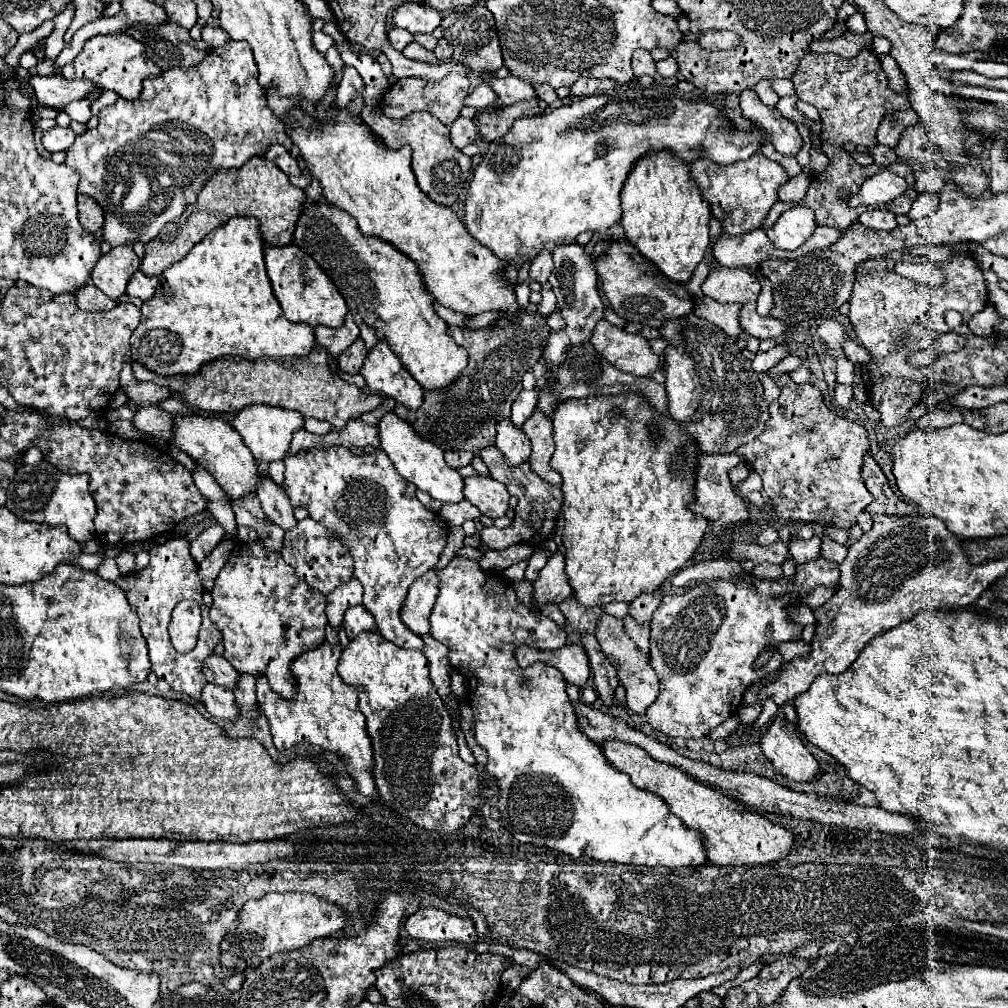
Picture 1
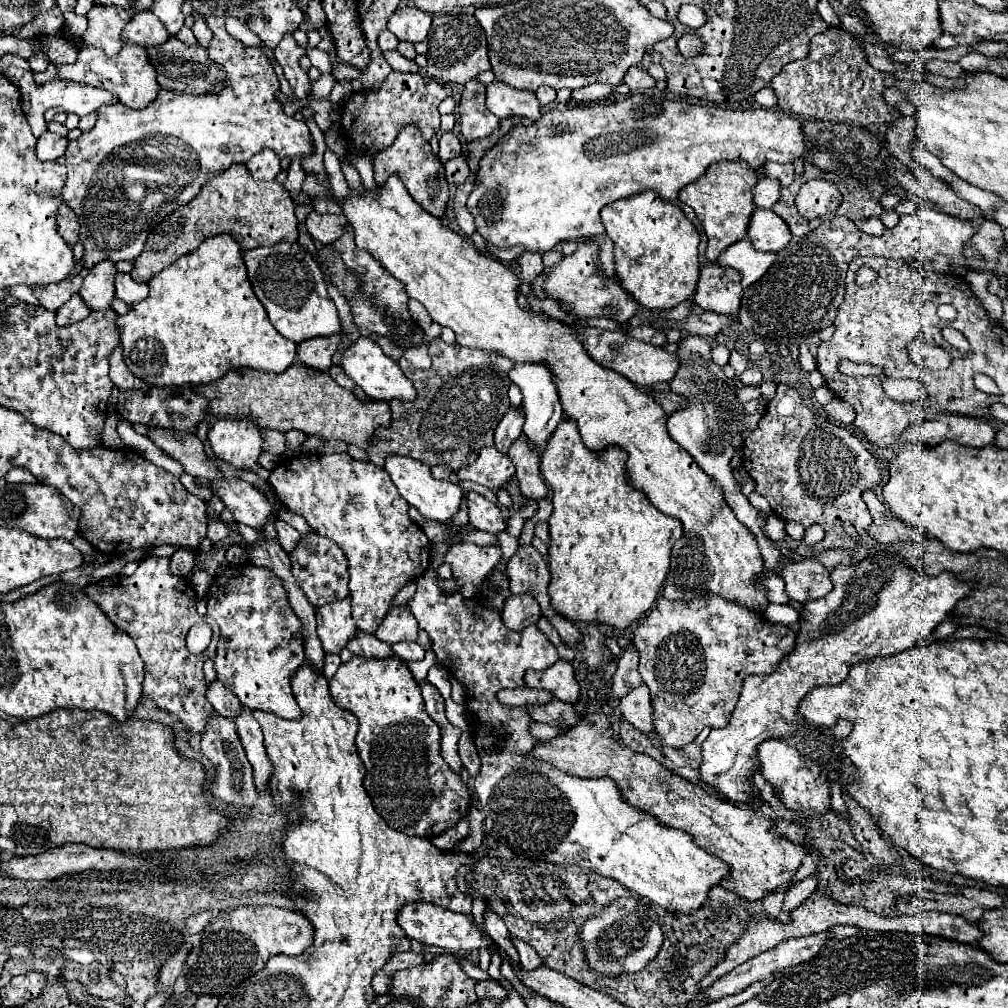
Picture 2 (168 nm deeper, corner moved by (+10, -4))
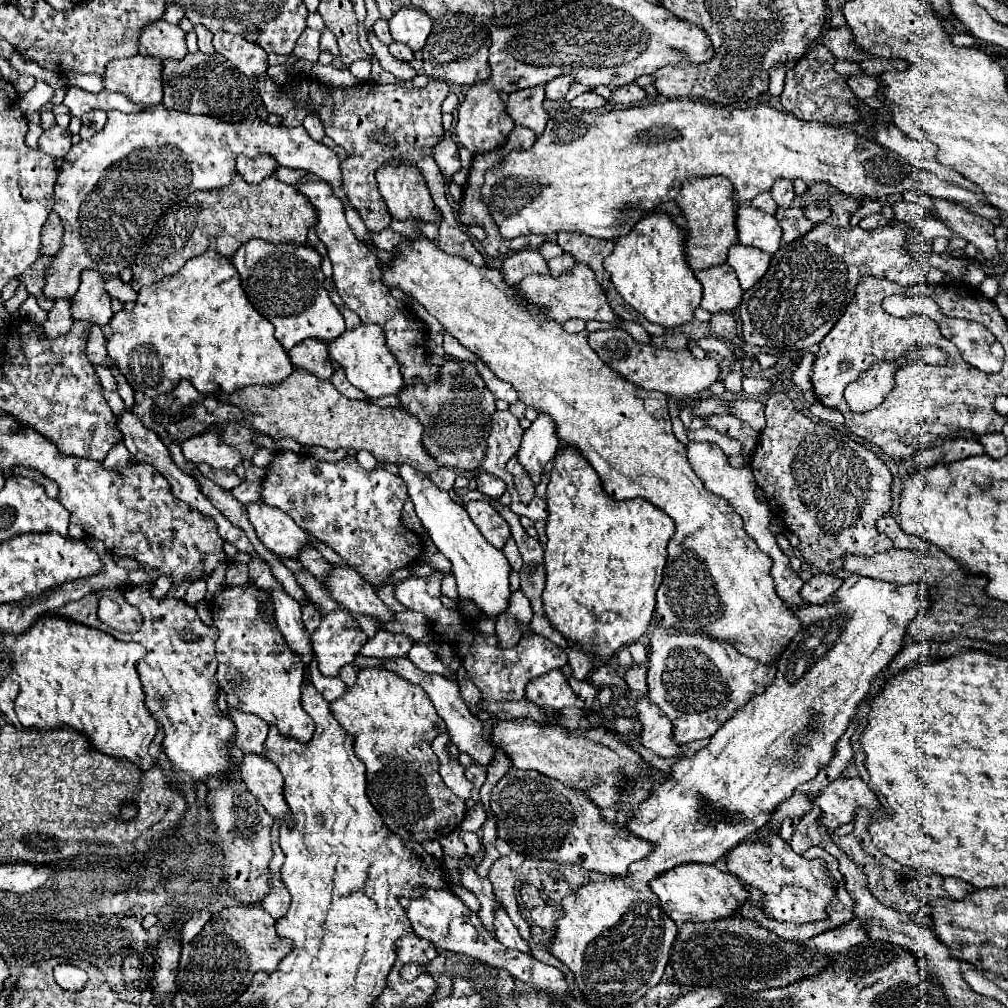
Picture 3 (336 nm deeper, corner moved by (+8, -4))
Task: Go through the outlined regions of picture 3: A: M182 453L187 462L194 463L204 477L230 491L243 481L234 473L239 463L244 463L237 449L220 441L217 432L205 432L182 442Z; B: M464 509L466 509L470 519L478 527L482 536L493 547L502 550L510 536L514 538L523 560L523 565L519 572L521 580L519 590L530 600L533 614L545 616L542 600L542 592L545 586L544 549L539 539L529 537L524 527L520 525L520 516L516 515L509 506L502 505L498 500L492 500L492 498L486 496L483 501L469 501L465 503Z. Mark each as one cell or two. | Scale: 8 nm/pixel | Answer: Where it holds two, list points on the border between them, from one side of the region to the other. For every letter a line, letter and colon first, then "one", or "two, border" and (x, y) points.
A: two, border (197, 466), (200, 463), (204, 463), (215, 468), (233, 470)
B: two, border (485, 500), (505, 520), (511, 535)

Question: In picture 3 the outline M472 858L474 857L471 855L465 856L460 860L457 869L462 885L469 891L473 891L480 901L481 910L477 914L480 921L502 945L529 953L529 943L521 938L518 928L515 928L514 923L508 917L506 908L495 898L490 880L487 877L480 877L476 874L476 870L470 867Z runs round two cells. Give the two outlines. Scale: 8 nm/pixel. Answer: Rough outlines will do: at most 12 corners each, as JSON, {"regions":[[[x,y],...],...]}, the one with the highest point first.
{"regions":[[[465,856],[458,864],[462,885],[473,891],[485,929],[495,936],[494,910],[497,898],[487,877],[470,867],[474,858]],[[499,900],[493,929],[499,943],[529,953],[529,943]]]}

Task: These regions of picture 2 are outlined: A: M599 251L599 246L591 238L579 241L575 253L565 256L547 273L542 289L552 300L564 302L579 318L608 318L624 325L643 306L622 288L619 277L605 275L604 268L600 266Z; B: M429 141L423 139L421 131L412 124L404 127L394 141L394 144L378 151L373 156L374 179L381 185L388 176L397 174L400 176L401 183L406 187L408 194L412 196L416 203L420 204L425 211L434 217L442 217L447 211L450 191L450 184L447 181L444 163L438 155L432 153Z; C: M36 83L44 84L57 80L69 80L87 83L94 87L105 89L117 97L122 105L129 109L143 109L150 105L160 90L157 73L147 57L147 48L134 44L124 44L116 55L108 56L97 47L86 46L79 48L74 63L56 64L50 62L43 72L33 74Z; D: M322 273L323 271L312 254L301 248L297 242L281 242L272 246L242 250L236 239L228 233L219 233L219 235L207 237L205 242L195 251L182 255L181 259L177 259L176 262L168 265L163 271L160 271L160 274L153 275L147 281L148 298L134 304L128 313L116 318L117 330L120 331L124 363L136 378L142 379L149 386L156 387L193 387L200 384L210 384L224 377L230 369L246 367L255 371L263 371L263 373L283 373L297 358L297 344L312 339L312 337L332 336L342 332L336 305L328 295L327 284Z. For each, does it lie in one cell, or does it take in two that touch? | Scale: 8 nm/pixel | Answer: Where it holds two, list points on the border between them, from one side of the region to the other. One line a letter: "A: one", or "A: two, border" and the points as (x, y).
A: one
B: one
C: one
D: two, border (243, 250), (243, 262), (253, 293), (261, 303), (271, 324), (283, 336), (296, 344)

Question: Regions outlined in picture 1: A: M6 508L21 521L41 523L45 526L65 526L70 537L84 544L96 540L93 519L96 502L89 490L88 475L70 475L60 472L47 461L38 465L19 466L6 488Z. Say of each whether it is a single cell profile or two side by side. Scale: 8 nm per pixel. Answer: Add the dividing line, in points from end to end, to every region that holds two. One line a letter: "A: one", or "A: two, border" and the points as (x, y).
A: one

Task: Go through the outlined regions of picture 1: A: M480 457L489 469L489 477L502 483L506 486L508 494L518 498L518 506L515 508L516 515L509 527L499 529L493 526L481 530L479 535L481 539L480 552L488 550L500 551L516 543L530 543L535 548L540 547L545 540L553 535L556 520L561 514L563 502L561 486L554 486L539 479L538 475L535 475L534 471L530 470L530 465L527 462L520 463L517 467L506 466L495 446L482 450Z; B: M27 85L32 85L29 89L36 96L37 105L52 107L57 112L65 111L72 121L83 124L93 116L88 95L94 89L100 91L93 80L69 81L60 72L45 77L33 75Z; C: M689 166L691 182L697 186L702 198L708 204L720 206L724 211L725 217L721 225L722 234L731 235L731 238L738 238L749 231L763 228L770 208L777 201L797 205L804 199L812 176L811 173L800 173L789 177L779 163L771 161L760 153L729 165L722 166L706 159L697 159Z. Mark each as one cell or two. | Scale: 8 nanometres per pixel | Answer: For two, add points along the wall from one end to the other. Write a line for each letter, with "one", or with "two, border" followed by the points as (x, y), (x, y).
A: one
B: two, border (87, 100), (83, 98), (73, 100), (63, 110)
C: two, border (789, 177), (776, 191), (779, 200)

